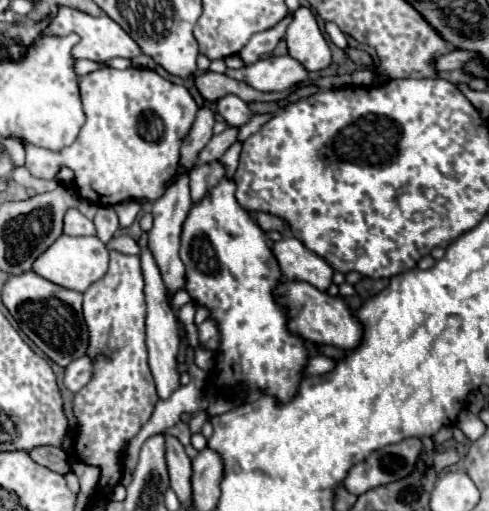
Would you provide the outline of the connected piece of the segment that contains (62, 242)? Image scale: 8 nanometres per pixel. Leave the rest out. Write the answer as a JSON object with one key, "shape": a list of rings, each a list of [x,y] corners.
{"shape":[[[62,234],[36,262],[34,262],[34,272],[44,276],[46,280],[76,290],[76,292],[86,292],[86,288],[100,280],[106,274],[108,268],[108,248],[98,236],[66,236]]]}

